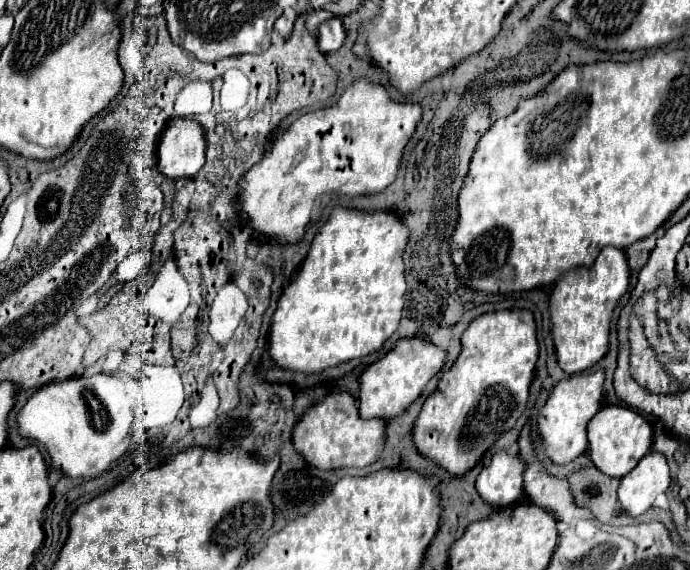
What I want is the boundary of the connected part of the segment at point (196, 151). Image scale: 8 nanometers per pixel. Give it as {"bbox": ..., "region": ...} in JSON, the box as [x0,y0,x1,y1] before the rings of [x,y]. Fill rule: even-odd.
{"bbox":[157,119,205,179],"region":[[[175,119],[163,133],[157,147],[159,171],[171,179],[195,177],[205,163],[205,133],[195,119]]]}

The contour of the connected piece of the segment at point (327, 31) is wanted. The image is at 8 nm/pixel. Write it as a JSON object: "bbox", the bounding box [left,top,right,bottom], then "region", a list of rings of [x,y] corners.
{"bbox":[317,17,345,53],"region":[[[333,17],[325,23],[319,25],[319,33],[317,33],[317,41],[319,41],[319,49],[321,53],[331,53],[337,51],[343,41],[345,41],[345,29],[339,17]]]}

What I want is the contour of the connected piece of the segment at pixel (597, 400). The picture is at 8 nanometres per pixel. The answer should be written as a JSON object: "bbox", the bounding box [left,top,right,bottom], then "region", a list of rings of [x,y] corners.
{"bbox":[537,371,603,465],"region":[[[603,371],[579,373],[561,379],[547,403],[537,415],[537,431],[545,443],[545,457],[555,465],[567,465],[575,457],[587,451],[587,421],[601,409],[601,385],[603,385]]]}

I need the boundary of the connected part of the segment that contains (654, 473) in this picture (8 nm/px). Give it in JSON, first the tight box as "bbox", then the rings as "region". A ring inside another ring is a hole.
{"bbox":[617,453,671,517],"region":[[[647,453],[631,473],[623,475],[617,489],[619,505],[631,515],[639,517],[653,507],[657,495],[665,493],[671,485],[671,473],[661,453]]]}

